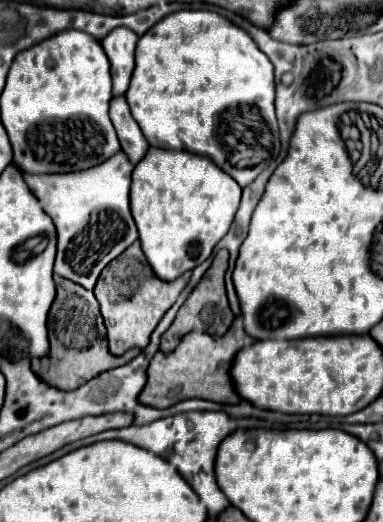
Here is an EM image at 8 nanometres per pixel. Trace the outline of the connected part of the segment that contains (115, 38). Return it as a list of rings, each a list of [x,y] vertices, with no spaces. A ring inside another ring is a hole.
[[[118,27],[108,35],[108,39],[102,41],[102,47],[110,59],[110,71],[112,71],[112,89],[114,95],[124,95],[134,71],[134,51],[136,51],[138,35],[134,31],[128,31],[128,27]]]

